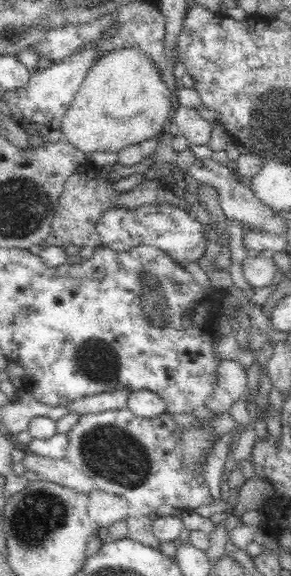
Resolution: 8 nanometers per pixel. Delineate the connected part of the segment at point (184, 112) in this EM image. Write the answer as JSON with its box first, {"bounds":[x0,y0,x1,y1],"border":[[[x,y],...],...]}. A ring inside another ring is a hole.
{"bounds":[171,103,213,145],"border":[[[175,103],[171,121],[177,124],[178,133],[183,135],[189,144],[205,145],[211,137],[213,124],[201,117],[197,108],[187,108]]]}

